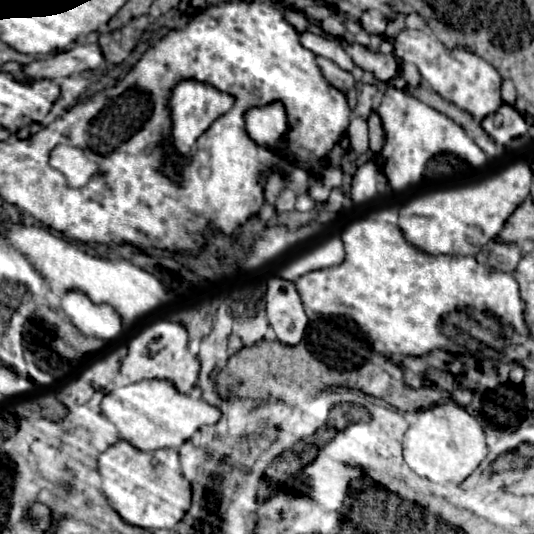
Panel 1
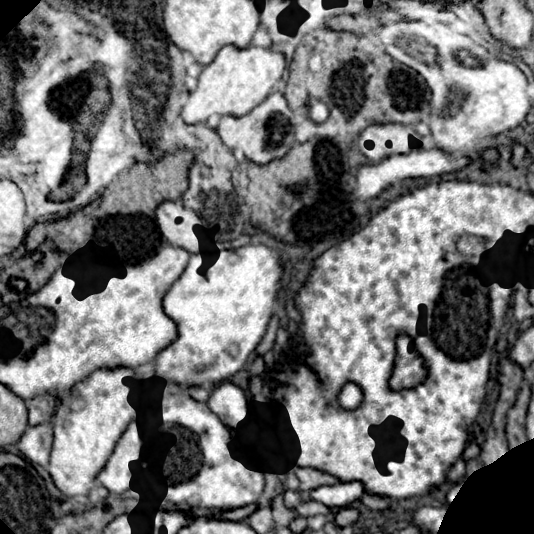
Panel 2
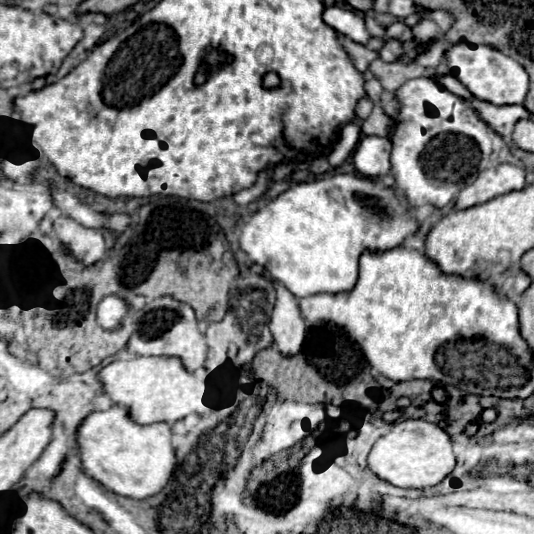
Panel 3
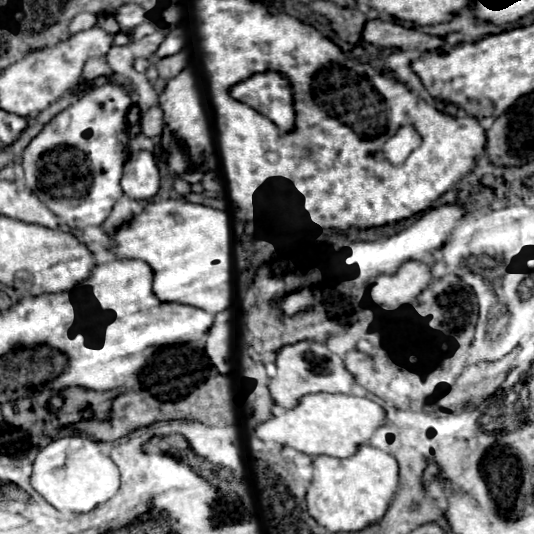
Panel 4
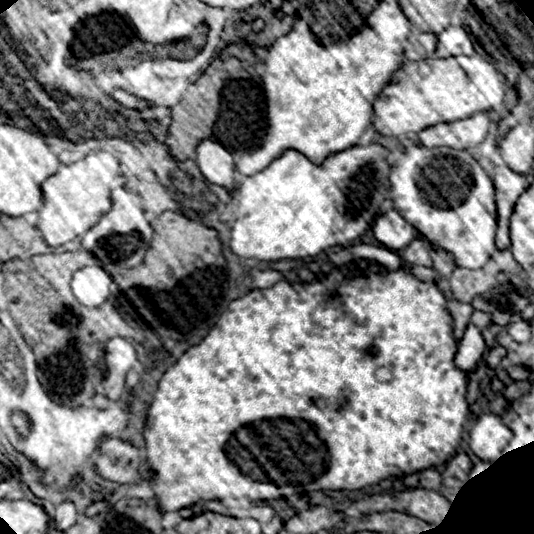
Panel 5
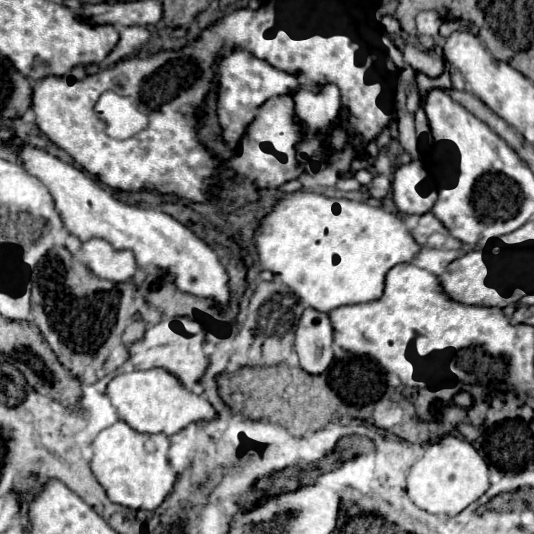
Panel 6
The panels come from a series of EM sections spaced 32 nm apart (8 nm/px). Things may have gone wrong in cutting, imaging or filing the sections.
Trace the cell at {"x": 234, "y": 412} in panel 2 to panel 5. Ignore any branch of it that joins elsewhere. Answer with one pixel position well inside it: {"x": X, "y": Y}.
{"x": 393, "y": 232}

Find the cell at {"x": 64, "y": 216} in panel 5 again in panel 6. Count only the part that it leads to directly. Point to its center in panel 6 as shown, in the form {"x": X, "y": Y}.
{"x": 148, "y": 402}

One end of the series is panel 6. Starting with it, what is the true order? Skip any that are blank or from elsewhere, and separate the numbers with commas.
6, 1, 4, 2, 3, 5

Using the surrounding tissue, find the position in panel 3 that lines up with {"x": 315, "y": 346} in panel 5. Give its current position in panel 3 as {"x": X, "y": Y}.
{"x": 236, "y": 117}

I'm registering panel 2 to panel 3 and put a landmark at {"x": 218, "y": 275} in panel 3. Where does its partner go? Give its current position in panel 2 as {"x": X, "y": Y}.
{"x": 260, "y": 210}

